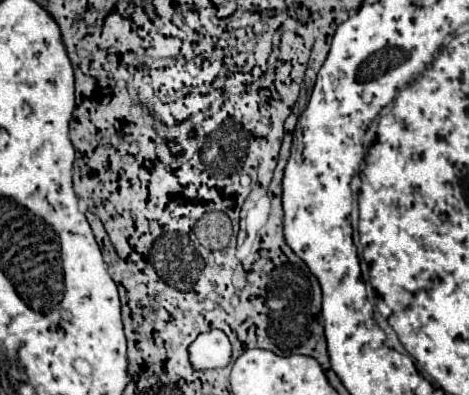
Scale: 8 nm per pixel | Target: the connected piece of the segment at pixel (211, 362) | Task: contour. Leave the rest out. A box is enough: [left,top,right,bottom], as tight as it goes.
[189,328,231,370]

